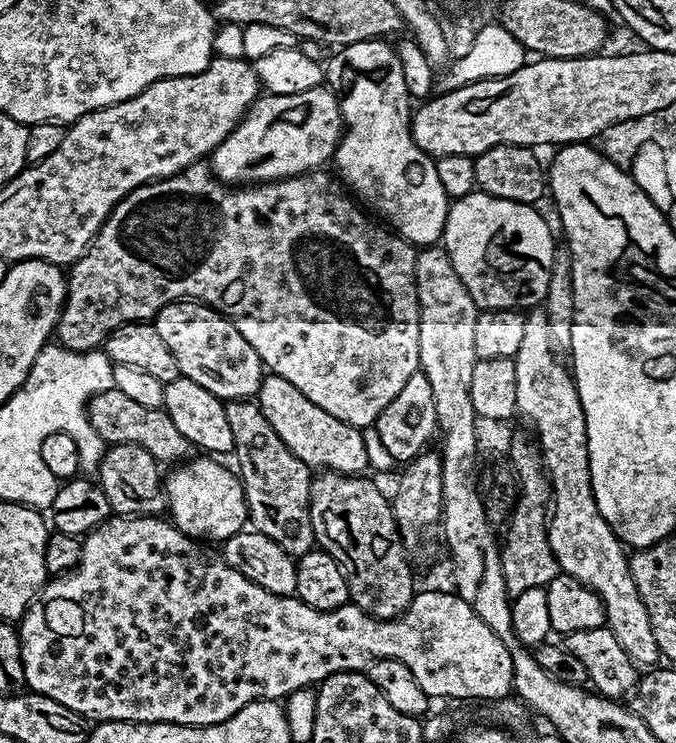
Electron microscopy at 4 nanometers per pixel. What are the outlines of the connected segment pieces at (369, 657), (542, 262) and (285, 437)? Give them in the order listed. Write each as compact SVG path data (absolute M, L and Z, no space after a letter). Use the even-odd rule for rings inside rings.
M109 515L108 519L83 537L82 558L74 570L63 576L49 579L41 588L39 596L32 601L28 611L19 621L20 641L22 642L22 662L24 663L25 685L35 695L45 696L78 714L102 720L133 720L135 724L222 724L226 718L238 714L242 706L255 700L283 701L287 696L300 688L319 685L330 674L335 672L358 672L367 669L377 660L397 660L407 666L418 686L429 698L436 696L453 696L456 700L503 700L513 691L512 659L506 646L499 641L498 635L486 626L478 614L471 609L455 591L420 592L413 595L408 609L393 620L379 620L369 612L363 612L354 603L343 604L333 612L319 612L295 594L279 596L254 582L250 582L234 566L230 566L215 547L205 546L199 539L177 530L175 524L159 515L154 516L117 516Z
M479 190L463 196L449 207L442 245L450 256L454 270L461 276L462 282L467 288L474 290L476 303L481 309L531 310L543 305L546 290L550 286L552 260L556 257L558 244L557 241L552 241L552 232L548 229L547 222L536 211L537 209L531 204L494 198Z
M265 375L260 381L258 403L282 442L286 442L288 449L309 469L360 474L368 468L363 431L334 418L334 414L326 414L322 406L314 406L314 402L310 402L298 386L290 386L286 378Z

